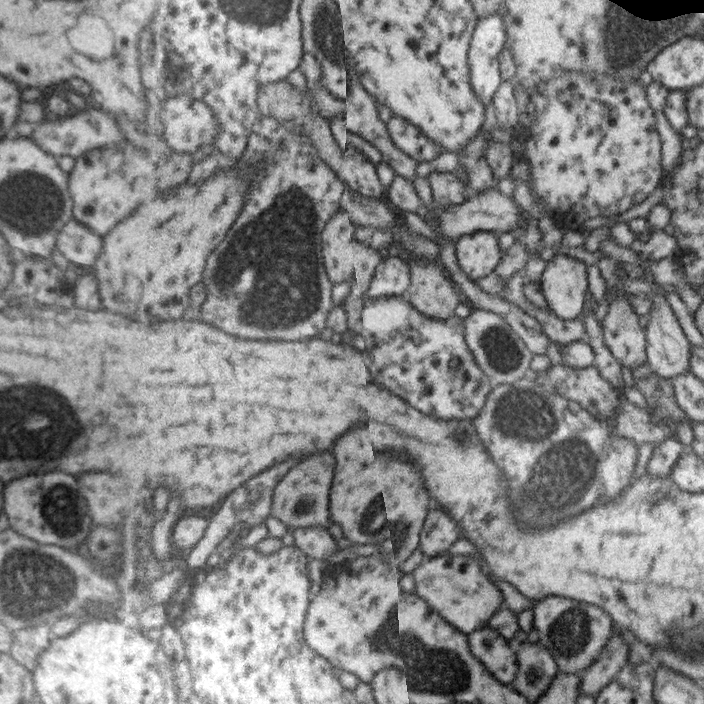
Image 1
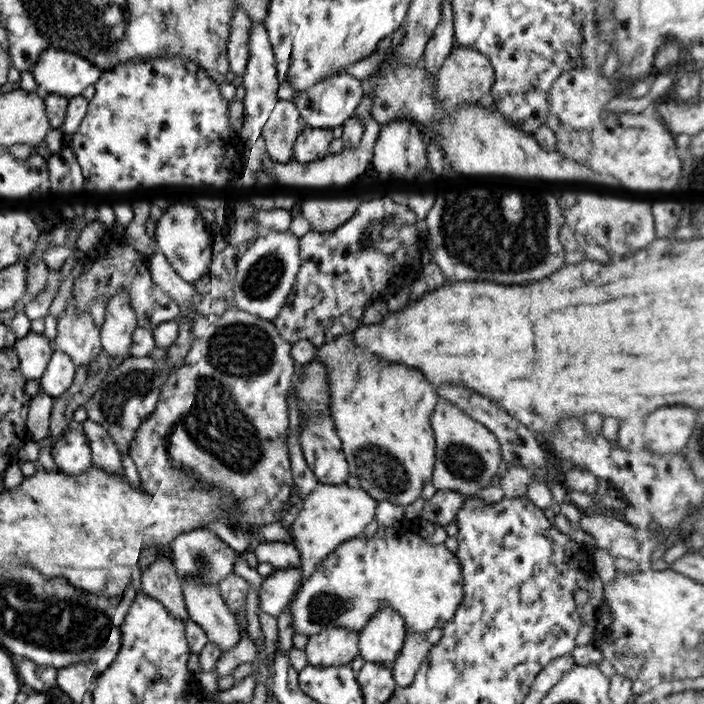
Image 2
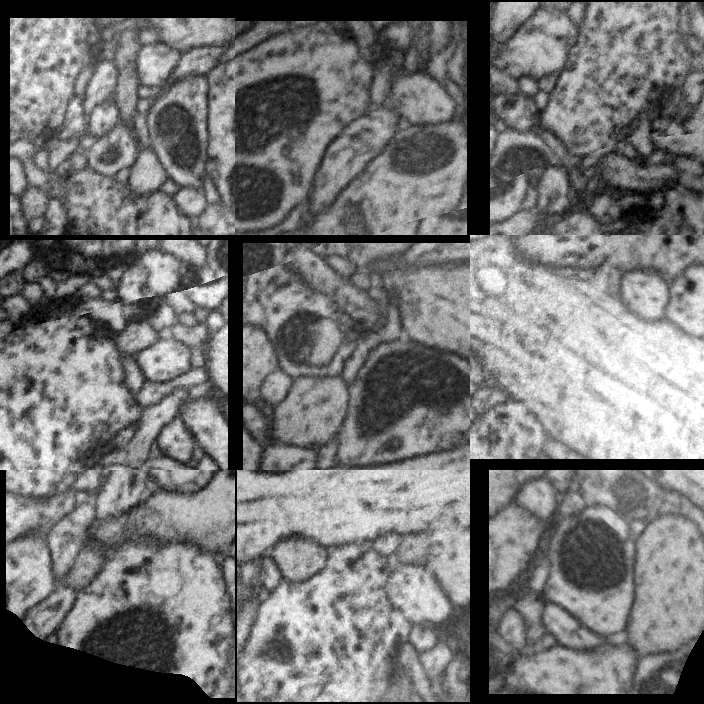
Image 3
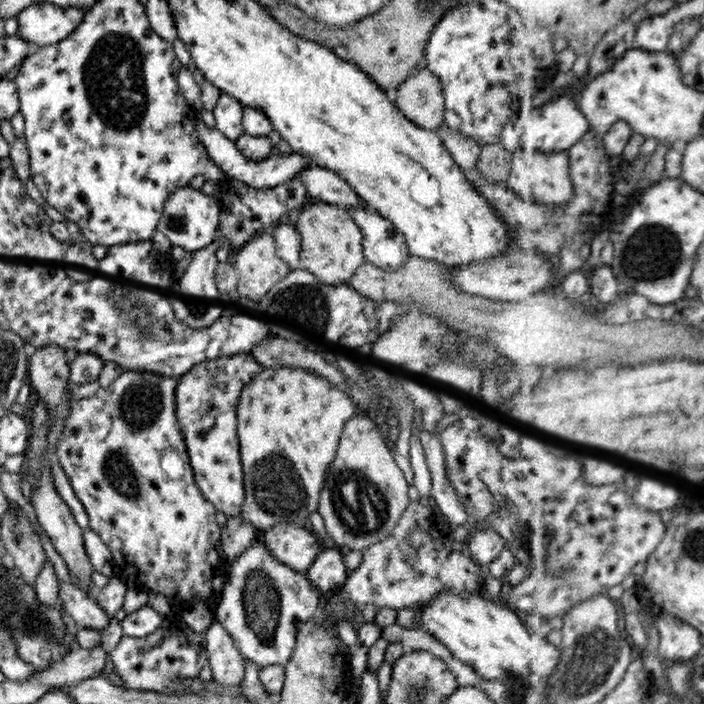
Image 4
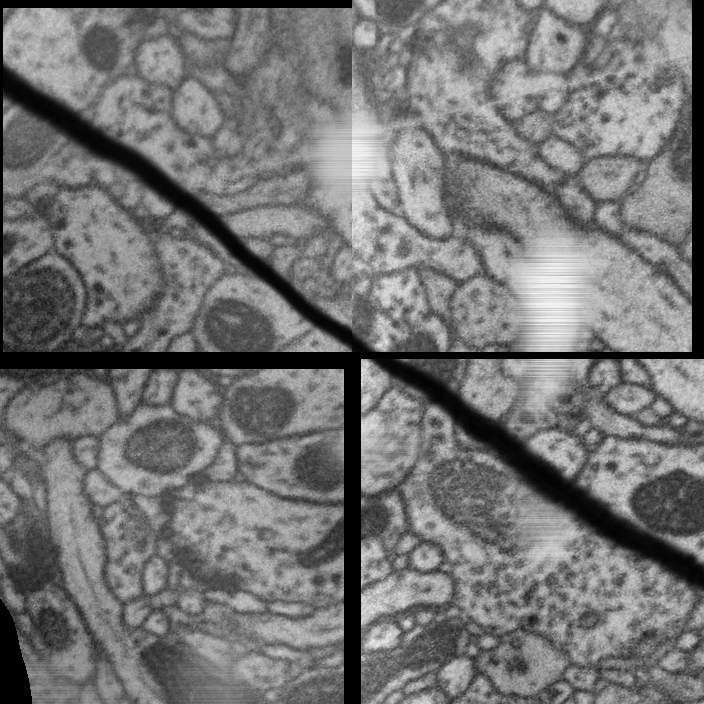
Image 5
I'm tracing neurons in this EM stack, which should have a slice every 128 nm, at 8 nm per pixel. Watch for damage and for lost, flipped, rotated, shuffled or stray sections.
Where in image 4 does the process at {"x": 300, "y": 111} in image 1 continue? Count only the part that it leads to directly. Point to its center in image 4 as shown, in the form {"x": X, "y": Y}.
{"x": 421, "y": 98}

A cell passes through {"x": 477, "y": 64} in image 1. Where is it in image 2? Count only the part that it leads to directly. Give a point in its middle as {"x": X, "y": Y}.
{"x": 261, "y": 103}

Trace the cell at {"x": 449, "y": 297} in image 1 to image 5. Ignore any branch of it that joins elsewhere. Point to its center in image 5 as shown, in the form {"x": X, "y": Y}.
{"x": 485, "y": 391}

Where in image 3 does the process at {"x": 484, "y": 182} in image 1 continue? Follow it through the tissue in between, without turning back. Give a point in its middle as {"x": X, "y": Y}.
{"x": 134, "y": 453}

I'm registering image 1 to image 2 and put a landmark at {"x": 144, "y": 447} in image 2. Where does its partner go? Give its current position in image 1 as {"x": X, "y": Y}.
{"x": 612, "y": 475}

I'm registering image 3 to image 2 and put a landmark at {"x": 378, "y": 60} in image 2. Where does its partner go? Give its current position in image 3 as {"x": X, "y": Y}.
{"x": 214, "y": 522}

